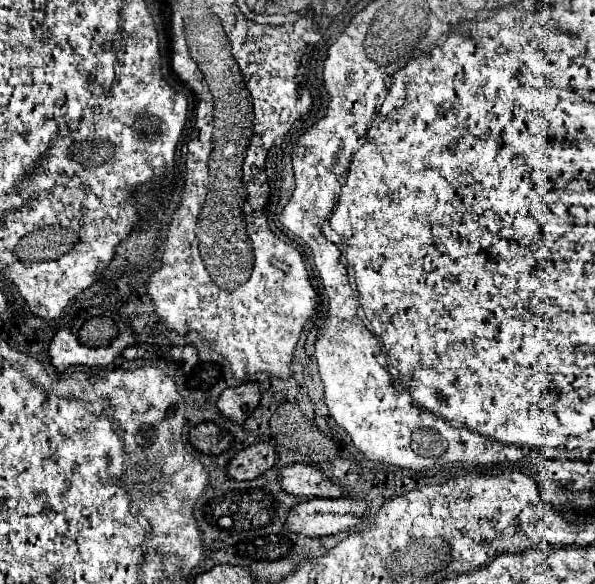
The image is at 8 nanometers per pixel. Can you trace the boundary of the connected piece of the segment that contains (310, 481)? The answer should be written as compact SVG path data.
M289 464L279 470L279 484L293 496L341 498L345 490L329 482L317 468L307 464Z

